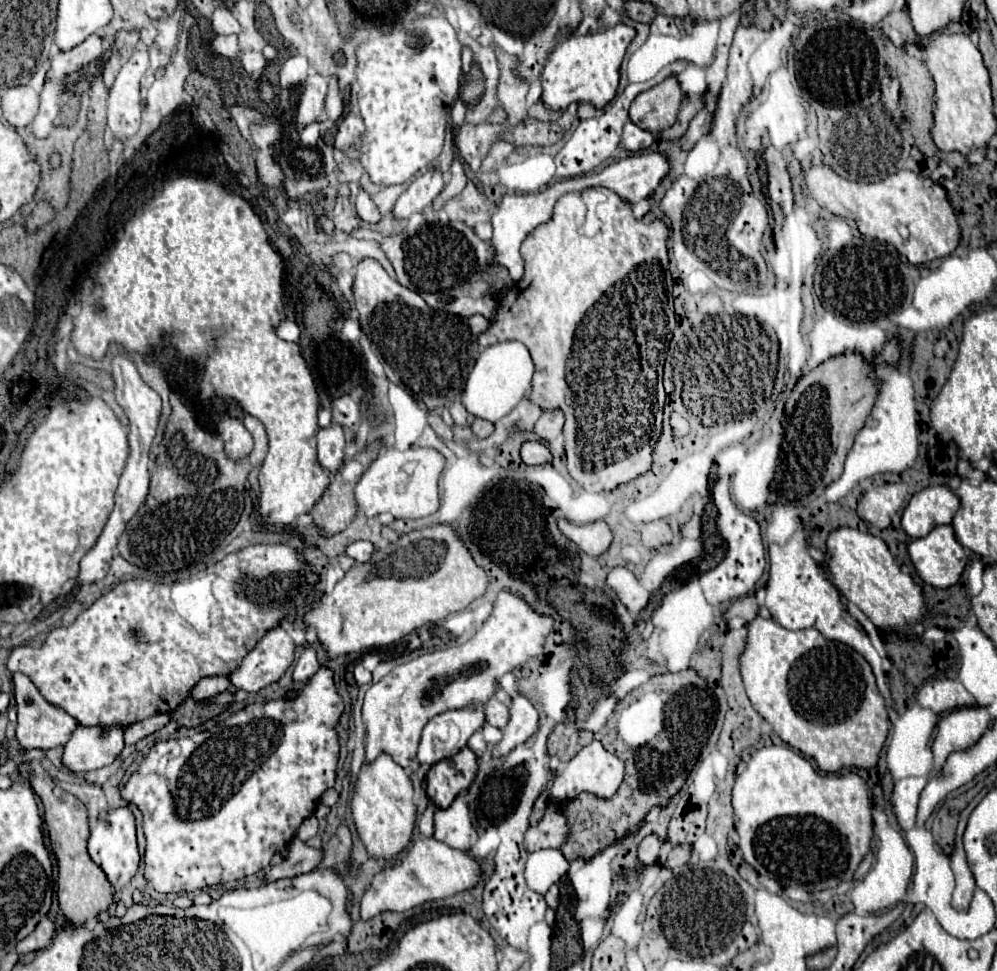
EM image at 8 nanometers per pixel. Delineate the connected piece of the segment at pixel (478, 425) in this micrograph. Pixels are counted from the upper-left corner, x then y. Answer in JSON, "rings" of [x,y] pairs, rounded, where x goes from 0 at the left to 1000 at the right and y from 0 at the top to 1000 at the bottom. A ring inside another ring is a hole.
{"rings":[[[475,432],[475,436],[473,436],[473,444],[475,444],[475,448],[477,448],[477,450],[487,452],[489,448],[493,448],[493,446],[495,446],[495,436],[485,434],[485,432]]]}

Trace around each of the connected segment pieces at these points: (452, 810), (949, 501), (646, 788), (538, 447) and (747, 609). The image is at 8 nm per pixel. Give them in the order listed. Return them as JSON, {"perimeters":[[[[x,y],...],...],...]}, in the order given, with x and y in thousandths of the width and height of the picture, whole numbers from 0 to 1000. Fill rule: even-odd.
{"perimeters":[[[[463,819],[449,831],[435,837],[435,864],[447,868],[453,874],[467,876],[477,866],[477,856],[471,848],[469,831],[465,829]]],[[[947,499],[929,502],[909,520],[903,541],[913,555],[929,553],[941,541],[953,541],[953,530],[961,526],[961,514]]],[[[694,689],[654,697],[650,703],[630,714],[618,726],[608,747],[600,753],[600,761],[608,773],[620,778],[628,786],[624,811],[618,815],[616,823],[612,823],[612,831],[608,823],[596,823],[596,819],[580,819],[566,829],[572,856],[568,868],[562,872],[564,881],[570,887],[592,887],[608,872],[626,864],[634,852],[638,852],[650,839],[652,831],[670,829],[670,825],[686,808],[704,771],[708,769],[718,745],[718,736],[720,724],[716,714]],[[650,714],[658,714],[664,722],[662,747],[650,747]]],[[[530,454],[524,458],[524,475],[528,479],[544,479],[554,475],[554,467],[548,462],[544,454]]],[[[748,613],[748,615],[740,617],[740,619],[734,619],[732,625],[726,629],[728,640],[732,640],[734,635],[744,635],[750,642],[752,637],[756,637],[756,633],[760,633],[760,623],[758,623],[754,613]]]]}

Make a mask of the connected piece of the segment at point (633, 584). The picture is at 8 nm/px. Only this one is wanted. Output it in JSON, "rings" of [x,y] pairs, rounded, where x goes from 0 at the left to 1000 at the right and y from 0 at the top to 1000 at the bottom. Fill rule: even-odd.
{"rings":[[[626,584],[612,586],[612,590],[608,594],[608,602],[618,611],[620,619],[632,631],[642,631],[648,625],[650,617],[652,617],[652,611],[640,600],[636,590],[626,586]]]}

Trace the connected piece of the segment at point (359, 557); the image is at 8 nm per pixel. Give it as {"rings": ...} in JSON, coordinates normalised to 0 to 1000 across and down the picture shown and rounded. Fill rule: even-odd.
{"rings":[[[357,557],[357,559],[349,561],[347,572],[351,572],[353,576],[357,576],[359,580],[367,580],[371,576],[373,567],[375,567],[375,563],[373,563],[371,557]]]}

